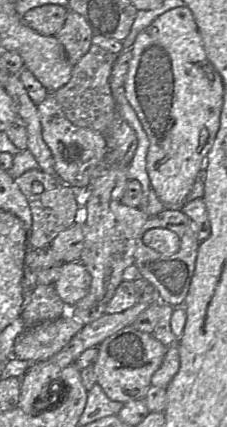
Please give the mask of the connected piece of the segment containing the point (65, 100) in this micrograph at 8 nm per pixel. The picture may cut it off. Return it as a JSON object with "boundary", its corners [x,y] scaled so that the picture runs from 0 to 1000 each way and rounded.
{"boundary":[[[405,103],[388,122],[317,152],[304,190],[238,215],[286,272],[322,293],[471,316],[520,281],[542,281],[524,276],[480,192],[515,129]]]}

